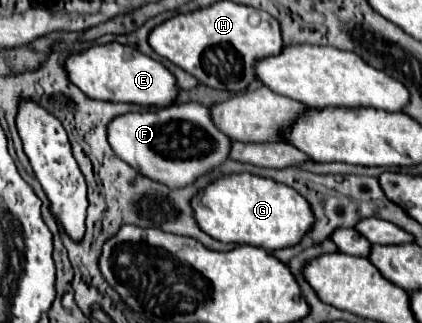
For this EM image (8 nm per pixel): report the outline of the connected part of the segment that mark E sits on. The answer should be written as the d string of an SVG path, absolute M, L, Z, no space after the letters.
M117 42L105 46L91 46L79 54L71 54L63 68L83 94L95 100L111 100L111 102L131 102L139 106L169 106L177 96L175 76L157 60L141 54L133 46L123 46Z

